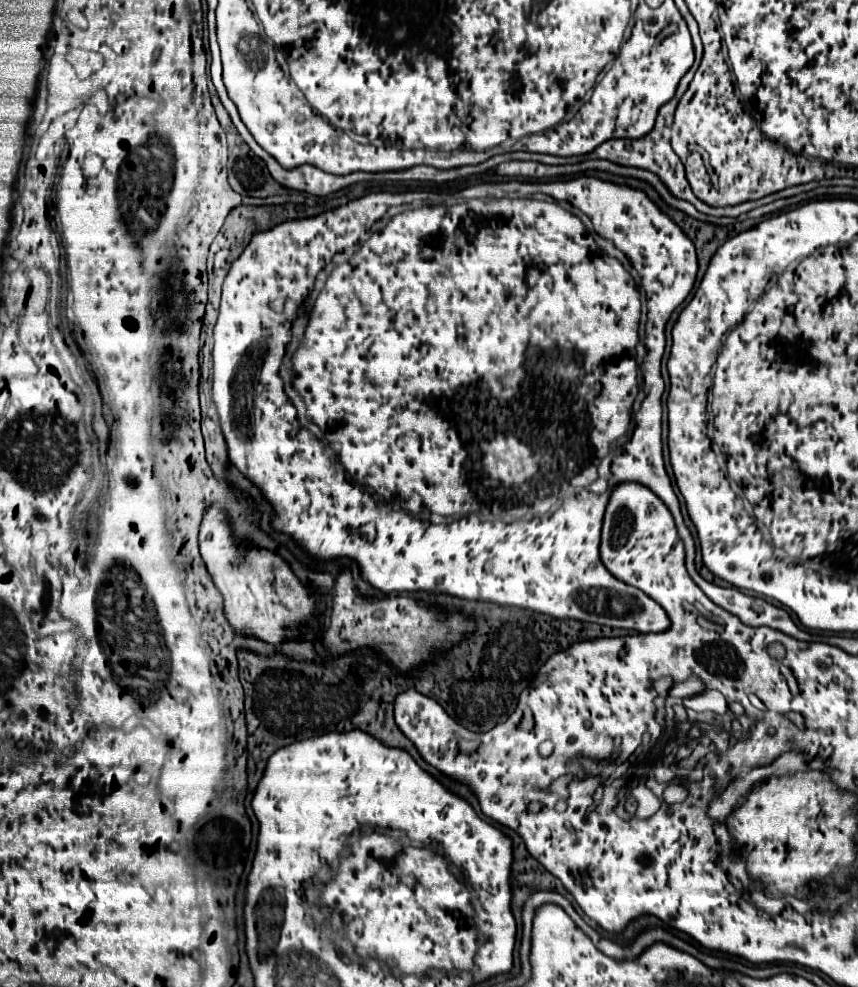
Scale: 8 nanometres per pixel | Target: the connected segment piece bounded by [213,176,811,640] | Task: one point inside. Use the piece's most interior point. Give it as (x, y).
(461, 356)

